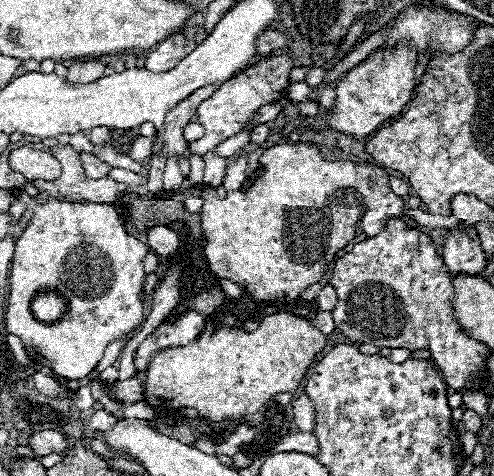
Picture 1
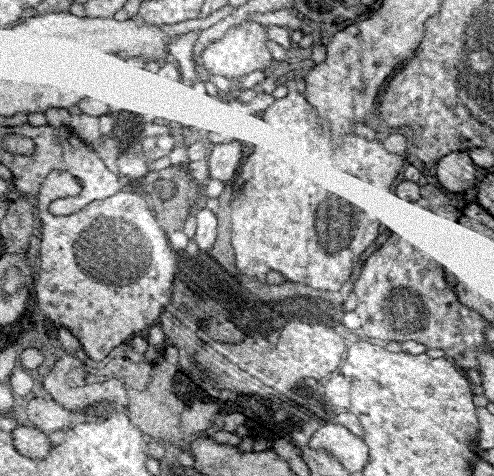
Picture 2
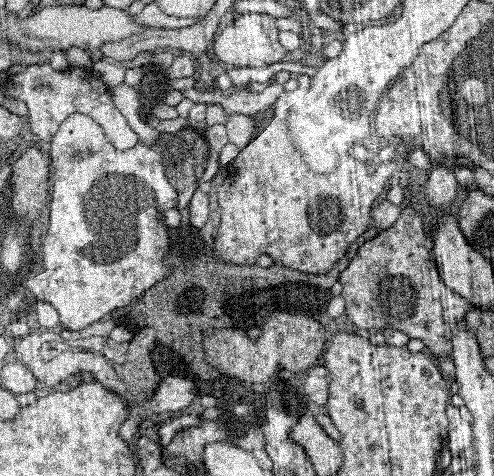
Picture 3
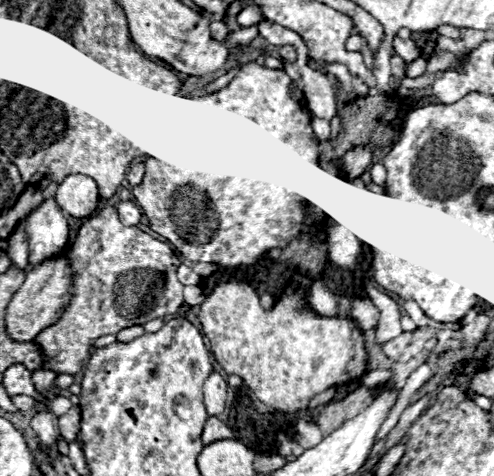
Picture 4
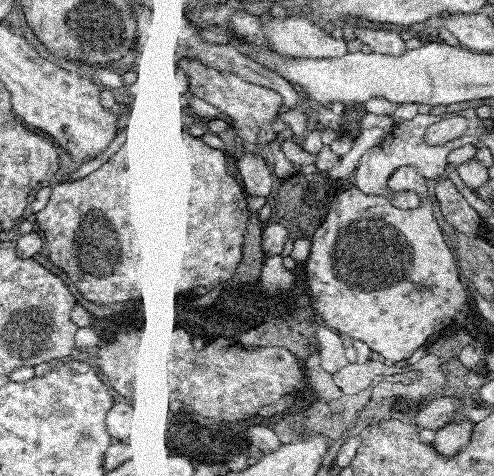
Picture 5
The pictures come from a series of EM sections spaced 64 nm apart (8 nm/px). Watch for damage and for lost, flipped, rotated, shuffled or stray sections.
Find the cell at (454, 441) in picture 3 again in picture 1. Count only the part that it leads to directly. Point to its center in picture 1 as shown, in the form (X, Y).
(468, 442)

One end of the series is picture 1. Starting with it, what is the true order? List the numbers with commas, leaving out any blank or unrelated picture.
1, 4, 5, 2, 3

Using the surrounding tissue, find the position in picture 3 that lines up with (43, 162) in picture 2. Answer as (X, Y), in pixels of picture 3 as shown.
(65, 105)

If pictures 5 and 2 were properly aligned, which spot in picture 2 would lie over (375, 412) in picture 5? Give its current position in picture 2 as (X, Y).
(118, 412)

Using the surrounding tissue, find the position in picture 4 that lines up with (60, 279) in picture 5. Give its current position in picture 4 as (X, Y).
(164, 247)

